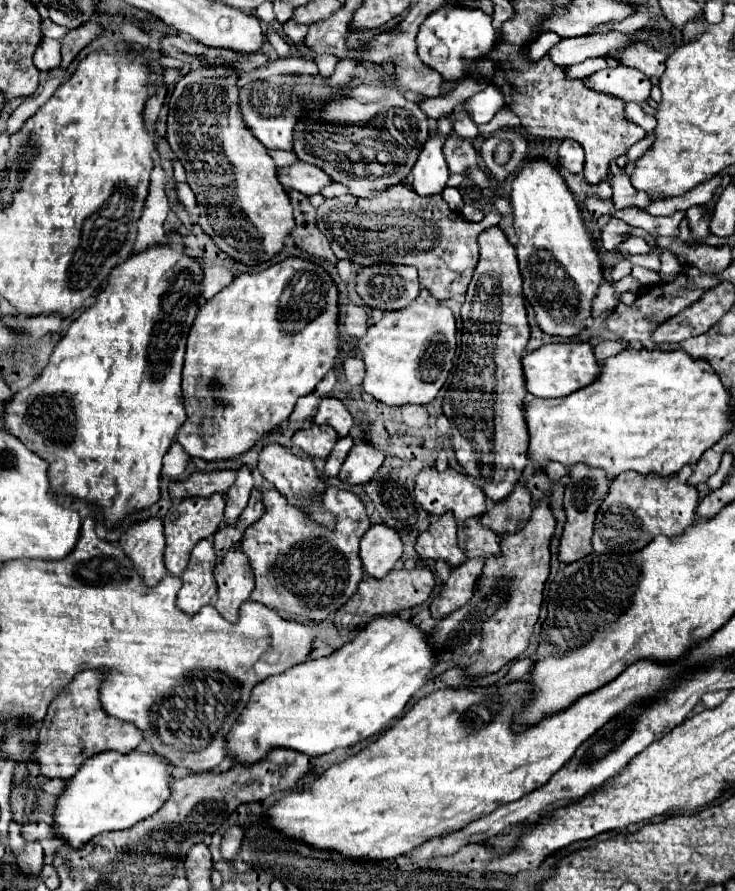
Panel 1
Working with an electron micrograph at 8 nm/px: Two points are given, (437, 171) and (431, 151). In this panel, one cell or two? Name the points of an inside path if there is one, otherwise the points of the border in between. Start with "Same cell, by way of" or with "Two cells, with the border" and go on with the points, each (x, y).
Same cell, by way of (436, 171)

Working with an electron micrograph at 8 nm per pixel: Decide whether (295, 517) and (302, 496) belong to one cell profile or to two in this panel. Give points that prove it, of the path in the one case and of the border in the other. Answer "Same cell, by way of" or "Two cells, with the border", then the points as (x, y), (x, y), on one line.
Two cells, with the border (273, 487), (276, 487), (279, 493), (286, 495), (291, 503), (308, 511), (315, 521), (333, 529)

